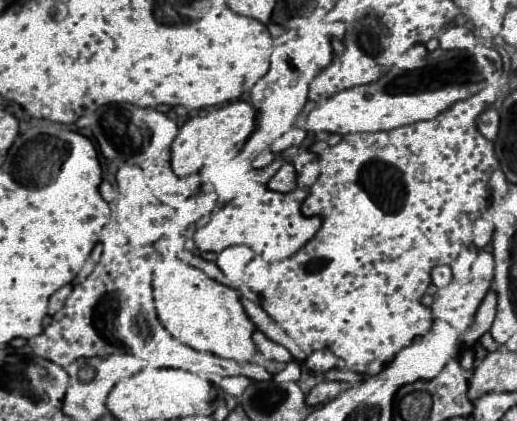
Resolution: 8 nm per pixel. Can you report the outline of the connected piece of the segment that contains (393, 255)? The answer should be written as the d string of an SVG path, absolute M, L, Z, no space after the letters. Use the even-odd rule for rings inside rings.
M487 85L485 89L473 93L467 99L455 101L445 113L441 113L435 119L429 121L419 121L413 125L405 125L387 133L361 133L361 132L377 132L377 131L359 131L353 135L335 135L331 136L327 143L329 149L325 153L327 159L327 171L319 175L317 183L307 189L305 199L301 201L301 215L311 219L311 217L319 217L321 225L317 229L317 233L291 257L277 261L277 263L267 263L261 257L253 257L251 263L245 267L243 273L243 283L257 295L257 303L259 307L269 315L271 321L275 321L279 327L285 329L285 333L289 337L293 337L293 341L309 355L317 349L331 349L339 359L345 361L347 369L359 373L359 375L377 375L383 369L383 363L387 363L387 359L393 359L403 347L407 347L407 343L411 343L411 339L415 335L425 335L429 331L431 325L431 313L427 307L421 305L421 299L427 291L427 287L431 285L431 269L437 265L451 265L455 261L455 257L459 255L459 251L465 245L471 245L471 235L473 235L473 223L475 219L487 209L489 205L489 191L487 191L487 179L491 175L491 171L497 169L497 159L495 159L495 151L493 151L493 143L483 139L483 135L479 135L477 127L475 127L475 119L479 117L479 113L491 105L495 101L495 87Z

